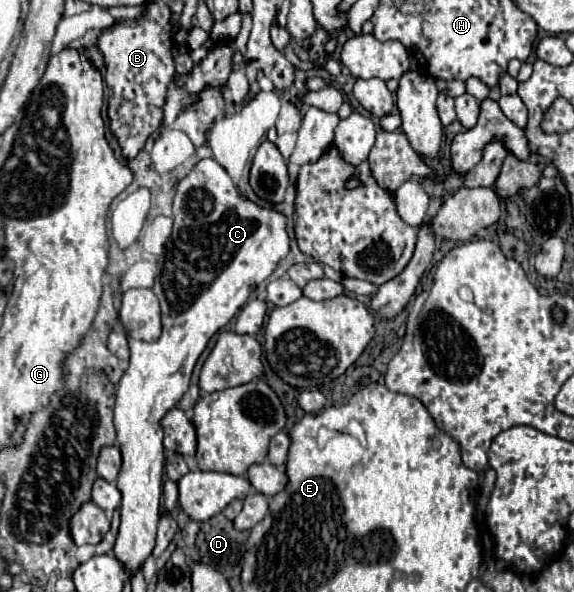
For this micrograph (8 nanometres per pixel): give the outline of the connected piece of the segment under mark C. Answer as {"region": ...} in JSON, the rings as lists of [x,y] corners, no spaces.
{"region":[[[200,160],[194,170],[178,182],[174,230],[166,242],[166,252],[158,258],[158,276],[152,286],[162,308],[162,336],[154,342],[138,342],[128,336],[130,364],[116,392],[114,426],[118,434],[116,444],[122,452],[116,486],[122,494],[122,522],[114,554],[128,576],[142,568],[156,544],[164,474],[164,434],[160,432],[160,418],[174,408],[188,390],[192,368],[208,340],[218,328],[228,324],[246,304],[250,292],[276,270],[276,264],[288,252],[286,216],[240,196],[228,172],[216,160]]]}

